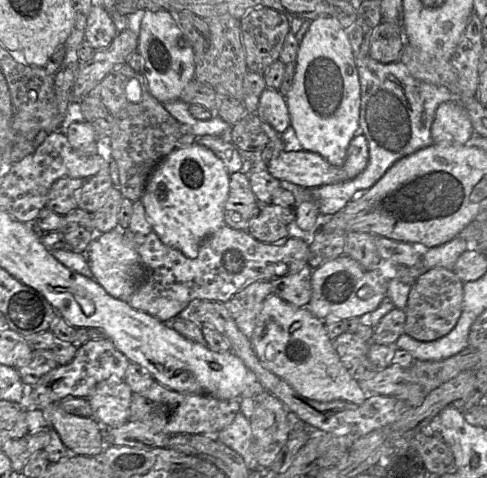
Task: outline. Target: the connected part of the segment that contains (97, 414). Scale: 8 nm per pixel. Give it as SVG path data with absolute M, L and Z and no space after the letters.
M125 381L97 385L88 398L93 418L104 429L125 424L130 418L132 396L133 392Z

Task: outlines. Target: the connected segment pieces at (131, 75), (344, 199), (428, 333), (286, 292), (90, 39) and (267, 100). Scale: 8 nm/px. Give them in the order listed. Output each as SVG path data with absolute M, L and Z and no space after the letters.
M127 63L109 73L88 96L98 98L113 117L107 156L118 166L122 196L133 203L141 200L148 178L160 161L196 141L191 128L168 113L164 105L150 94L144 76Z
M367 56L363 59L355 59L355 63L361 87L359 127L368 143L369 160L366 168L355 178L335 184L323 185L311 190L312 197L319 205L320 216L333 215L342 210L355 198L355 194L358 191L370 189L396 161L432 145L431 125L437 107L444 102L456 100L454 95L446 88L415 79L408 68L400 61L382 64Z
M432 268L421 272L412 285L406 309L404 334L419 341L434 341L447 335L457 324L463 304L464 282L453 270Z
M307 265L296 274L272 280L273 294L298 308L306 307L312 297L312 271Z
M96 1L87 18L85 41L95 51L98 51L108 47L117 33L118 30L113 19L105 8Z
M268 87L261 95L256 115L279 134L283 134L291 126L285 97Z

